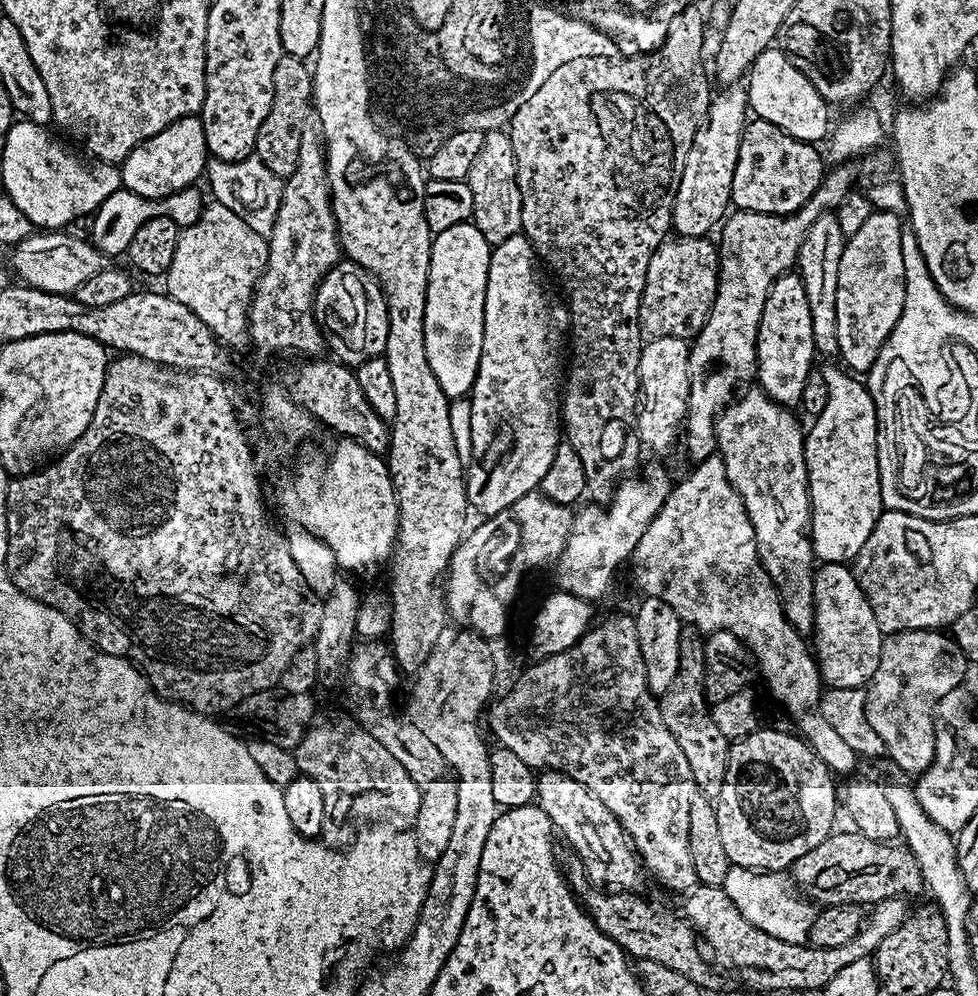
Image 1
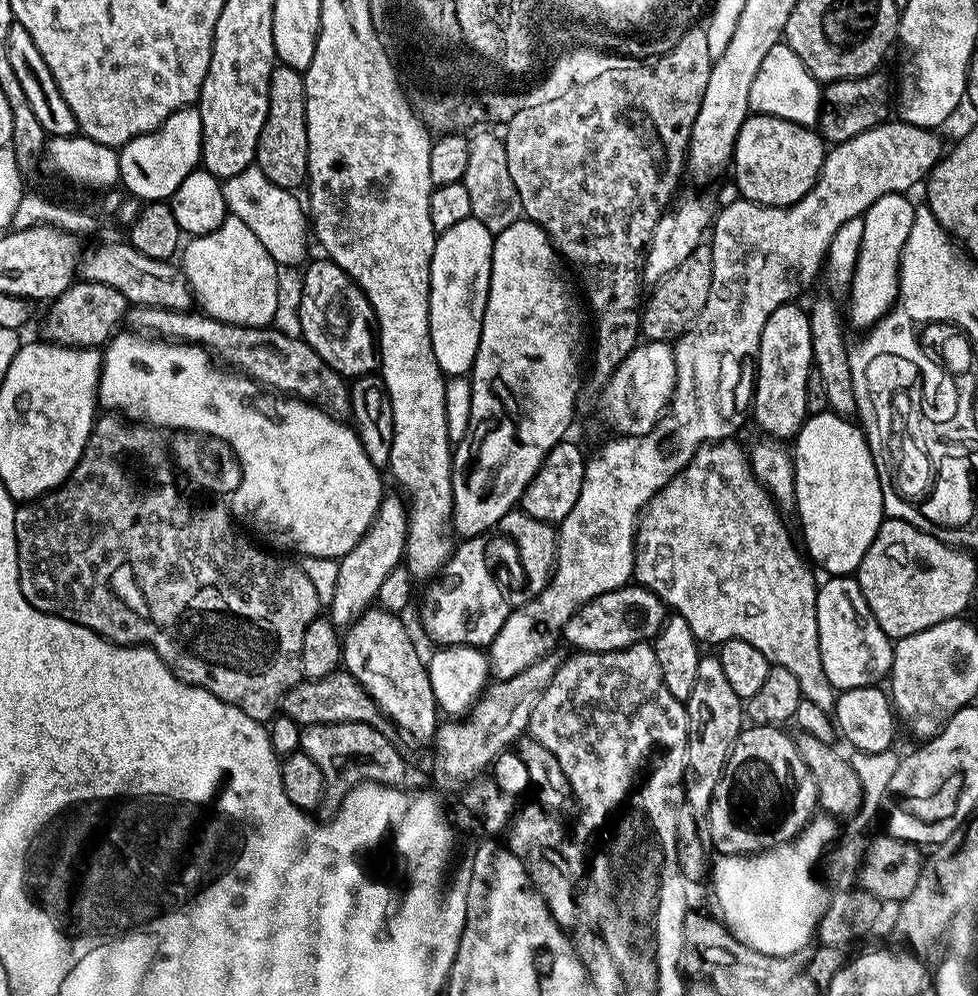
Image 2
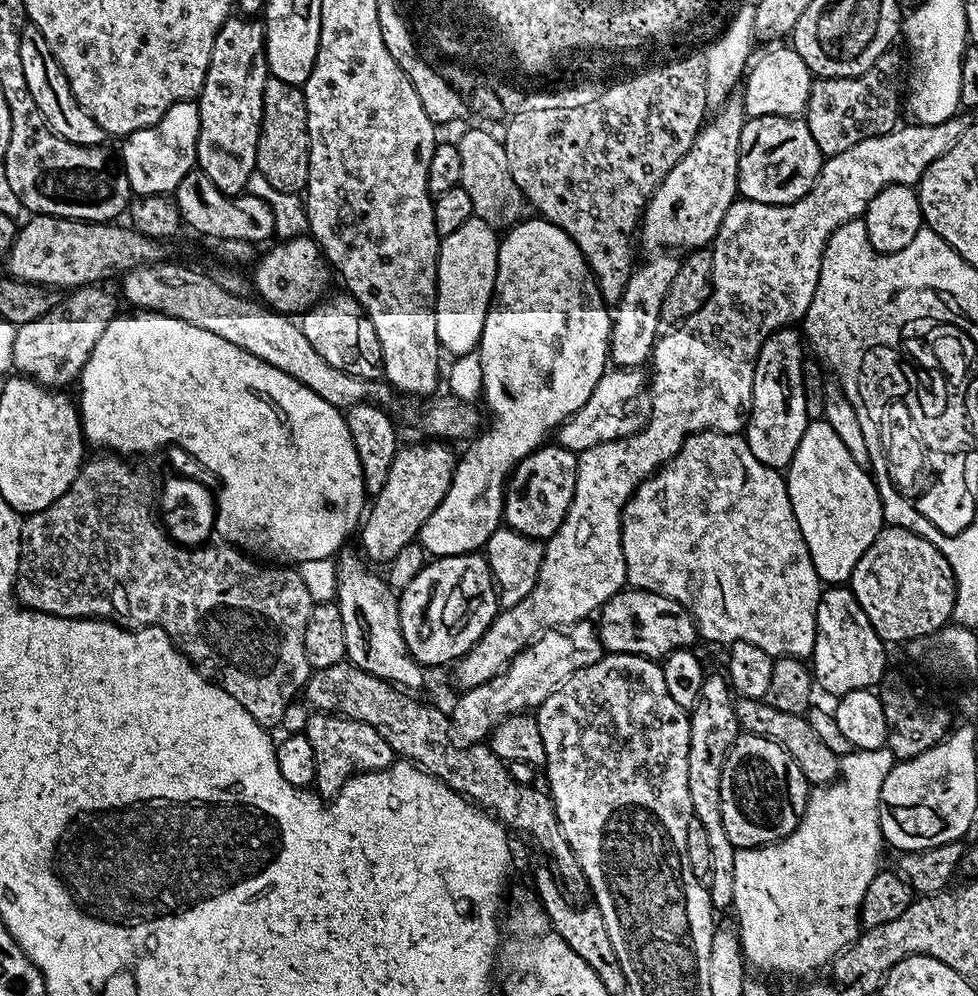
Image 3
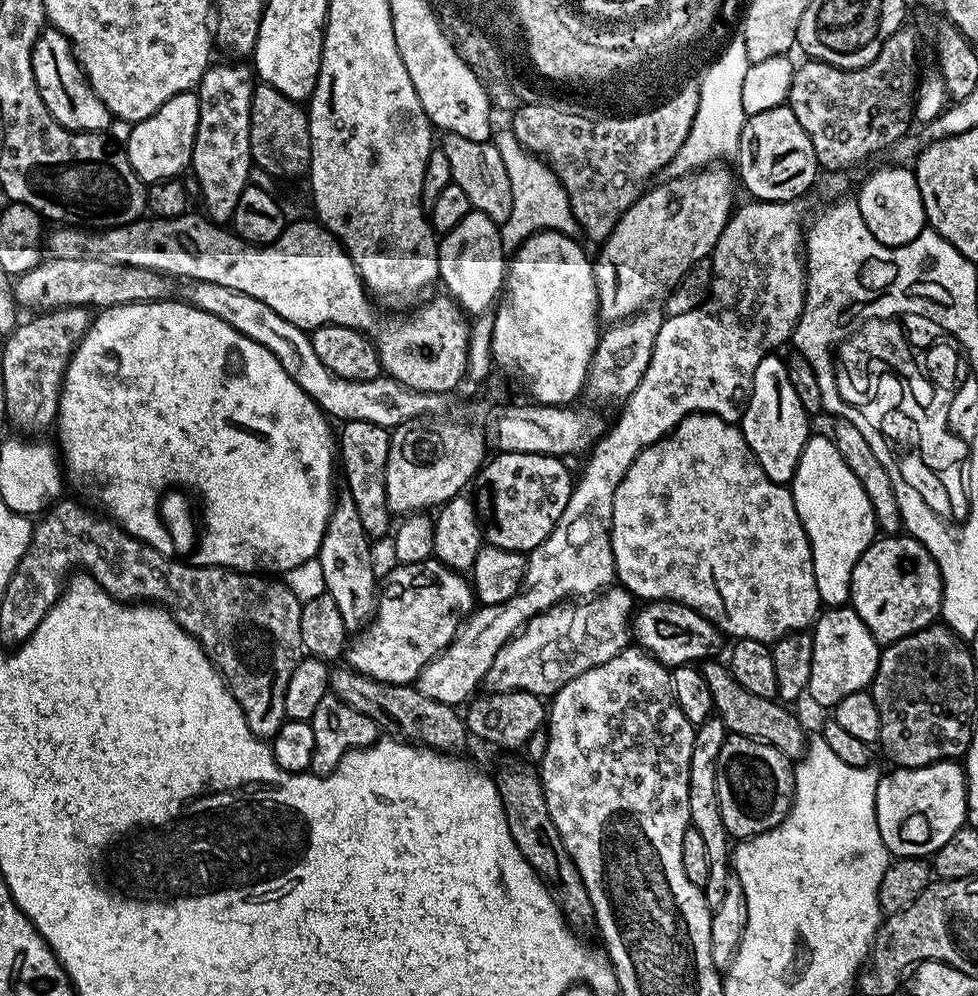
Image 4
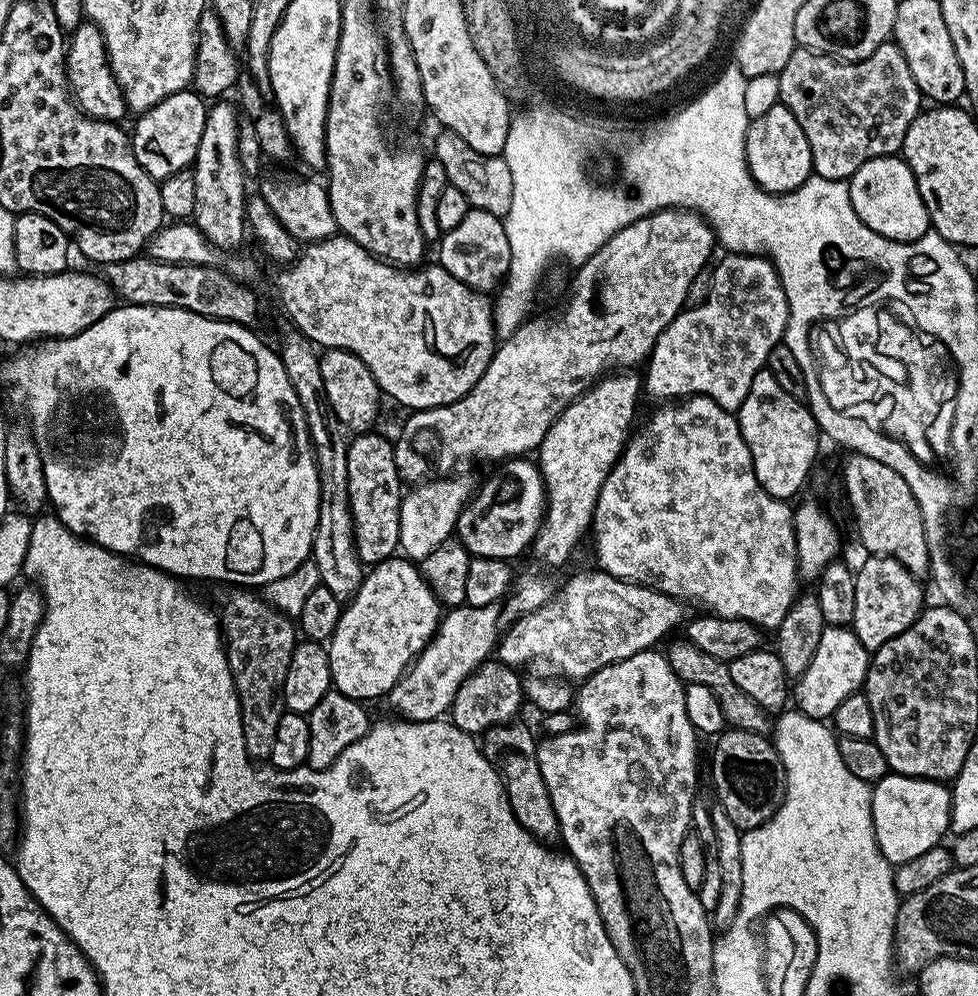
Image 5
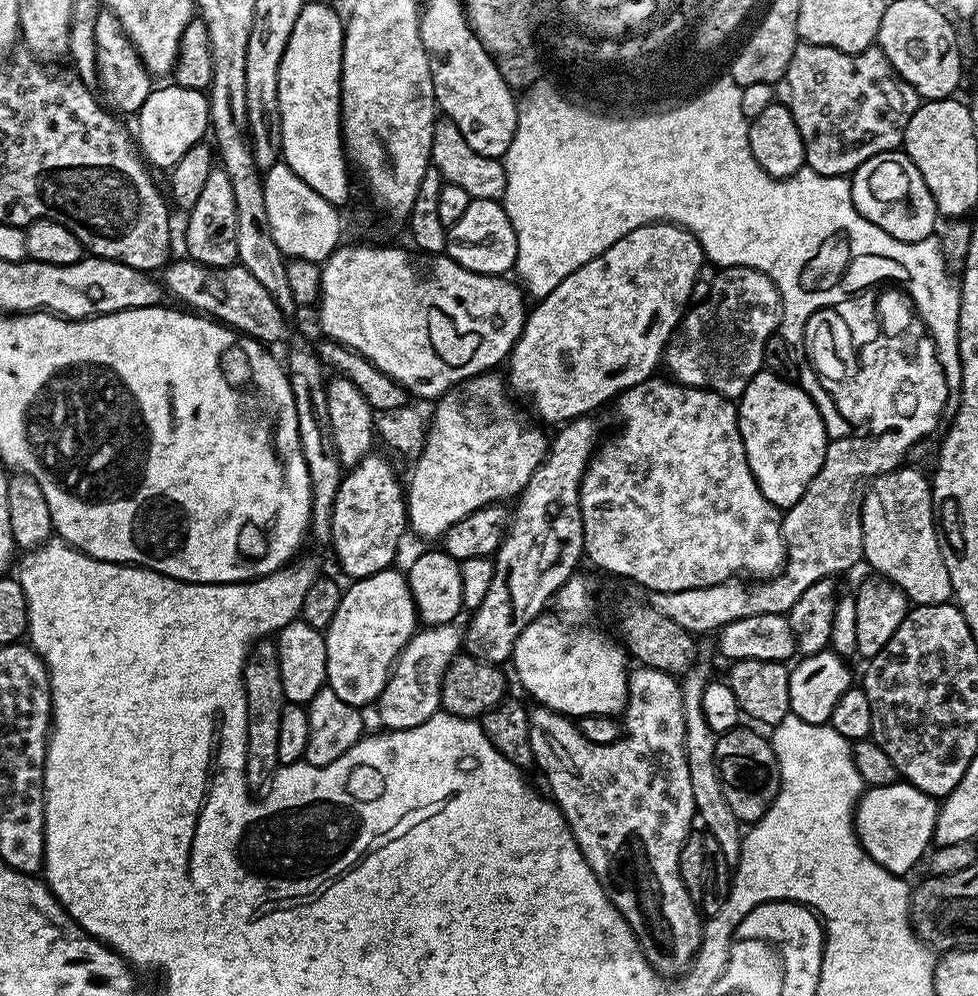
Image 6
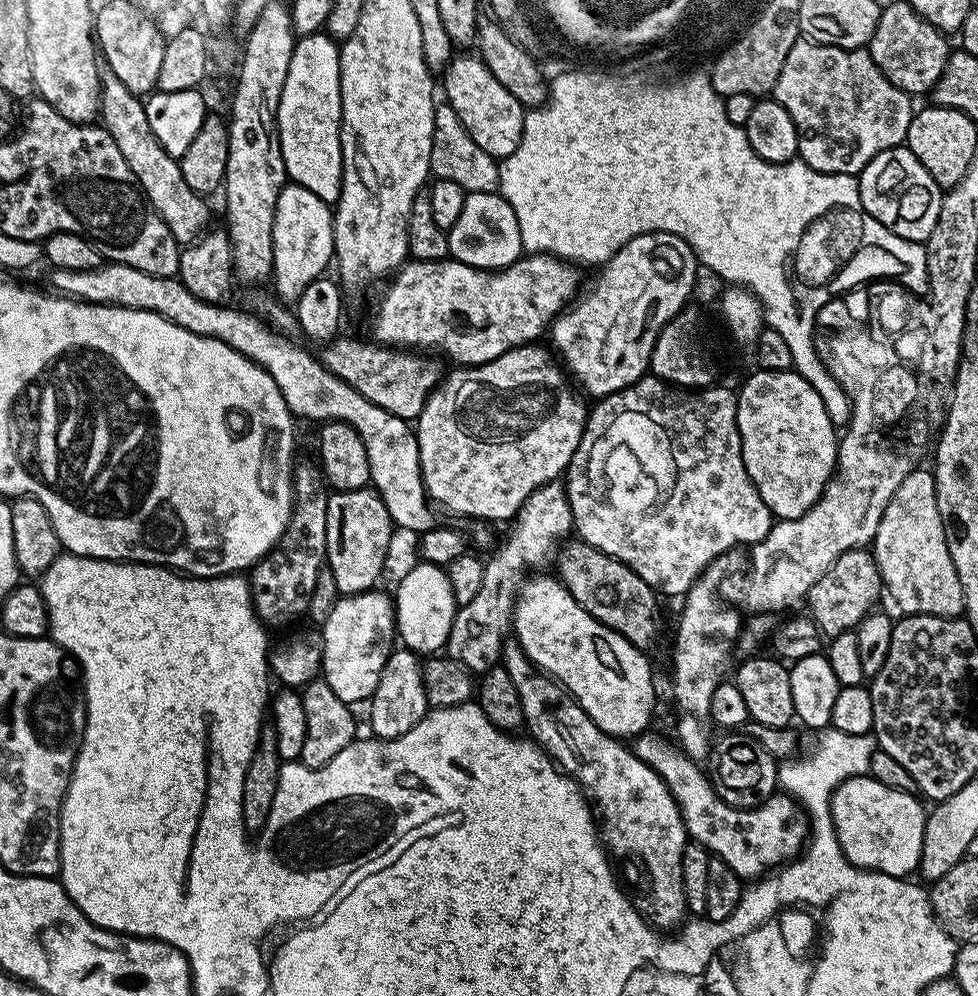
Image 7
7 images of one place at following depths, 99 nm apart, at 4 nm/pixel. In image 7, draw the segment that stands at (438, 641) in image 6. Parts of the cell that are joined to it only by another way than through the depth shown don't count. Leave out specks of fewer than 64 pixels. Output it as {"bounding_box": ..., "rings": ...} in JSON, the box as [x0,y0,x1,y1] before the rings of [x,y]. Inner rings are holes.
{"bounding_box":[367,646,430,740],"rings":[[[403,646],[397,647],[386,658],[386,666],[382,666],[378,686],[367,705],[368,724],[372,727],[373,737],[381,740],[397,740],[399,736],[406,734],[406,730],[414,727],[423,716],[428,715],[430,709],[420,673],[421,667],[421,657]]]}

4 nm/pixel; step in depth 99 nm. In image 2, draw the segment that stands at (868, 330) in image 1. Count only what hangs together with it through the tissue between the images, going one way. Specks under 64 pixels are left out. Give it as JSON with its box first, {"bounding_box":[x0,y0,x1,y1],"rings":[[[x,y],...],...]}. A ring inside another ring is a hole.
{"bounding_box":[848,192,917,330],"rings":[[[891,192],[878,202],[874,202],[868,207],[862,219],[864,229],[862,230],[862,242],[860,243],[860,253],[856,256],[856,272],[852,276],[850,291],[852,291],[852,305],[849,306],[848,312],[852,315],[852,320],[856,324],[861,324],[864,330],[871,329],[873,325],[884,319],[892,311],[897,303],[900,294],[900,256],[906,246],[906,238],[916,221],[917,205],[908,201],[907,195]]]}

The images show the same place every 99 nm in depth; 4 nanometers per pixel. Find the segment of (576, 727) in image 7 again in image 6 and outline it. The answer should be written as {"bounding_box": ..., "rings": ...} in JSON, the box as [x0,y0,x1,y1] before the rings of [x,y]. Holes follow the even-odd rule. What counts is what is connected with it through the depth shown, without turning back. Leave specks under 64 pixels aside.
{"bounding_box":[528,666,702,978],"rings":[[[636,666],[631,669],[628,677],[628,705],[625,706],[622,716],[624,720],[624,737],[616,740],[613,744],[595,744],[592,740],[587,740],[578,729],[575,728],[573,721],[569,717],[552,712],[543,706],[536,706],[529,711],[528,721],[530,722],[530,746],[532,747],[532,759],[535,767],[541,768],[548,775],[548,788],[551,799],[558,805],[560,812],[568,820],[570,830],[574,838],[582,841],[585,853],[588,856],[590,870],[602,881],[608,890],[608,896],[612,904],[619,912],[624,915],[628,924],[632,928],[636,941],[640,944],[642,954],[647,958],[648,963],[658,975],[665,978],[679,978],[688,971],[691,963],[696,958],[696,951],[700,948],[702,939],[702,912],[698,907],[697,901],[692,899],[692,895],[686,890],[682,882],[682,874],[679,873],[679,852],[683,844],[688,839],[689,833],[693,831],[694,821],[697,819],[696,807],[694,806],[694,789],[690,787],[690,766],[686,762],[686,722],[684,721],[684,699],[680,689],[681,681],[675,676],[666,674],[662,670],[654,670],[643,666]],[[607,848],[613,848],[616,852],[640,852],[644,851],[645,856],[594,856],[592,852],[604,852]]]}

